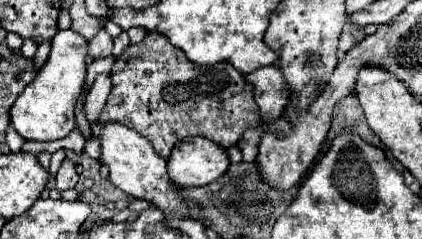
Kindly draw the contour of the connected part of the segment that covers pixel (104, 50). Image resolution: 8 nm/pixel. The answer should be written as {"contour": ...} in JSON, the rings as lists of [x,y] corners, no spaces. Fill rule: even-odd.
{"contour":[[[101,29],[91,41],[89,41],[89,55],[91,57],[109,57],[113,49],[113,37]]]}

